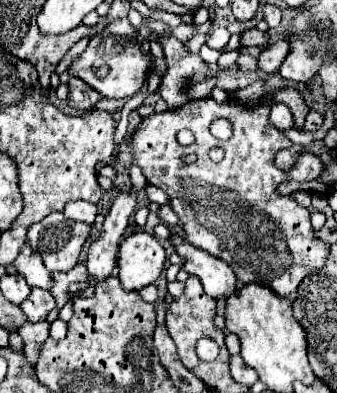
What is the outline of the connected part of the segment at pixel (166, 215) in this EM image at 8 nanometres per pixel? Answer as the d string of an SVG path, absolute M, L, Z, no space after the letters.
M167 204L159 206L159 218L161 218L161 222L163 222L165 226L169 226L169 228L173 228L173 226L177 226L177 224L179 224L179 218L169 210L169 206L167 206Z

